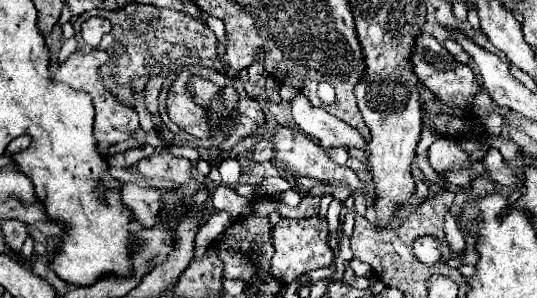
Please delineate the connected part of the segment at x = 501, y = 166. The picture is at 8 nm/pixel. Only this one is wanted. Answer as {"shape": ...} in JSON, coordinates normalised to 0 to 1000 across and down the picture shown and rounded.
{"shape":[[[927,497],[909,503],[909,517],[901,523],[901,550],[905,550],[905,570],[909,570],[909,584],[920,611],[939,617],[939,624],[961,624],[965,617],[961,577],[942,557],[942,544],[935,537],[935,517],[931,517]]]}

